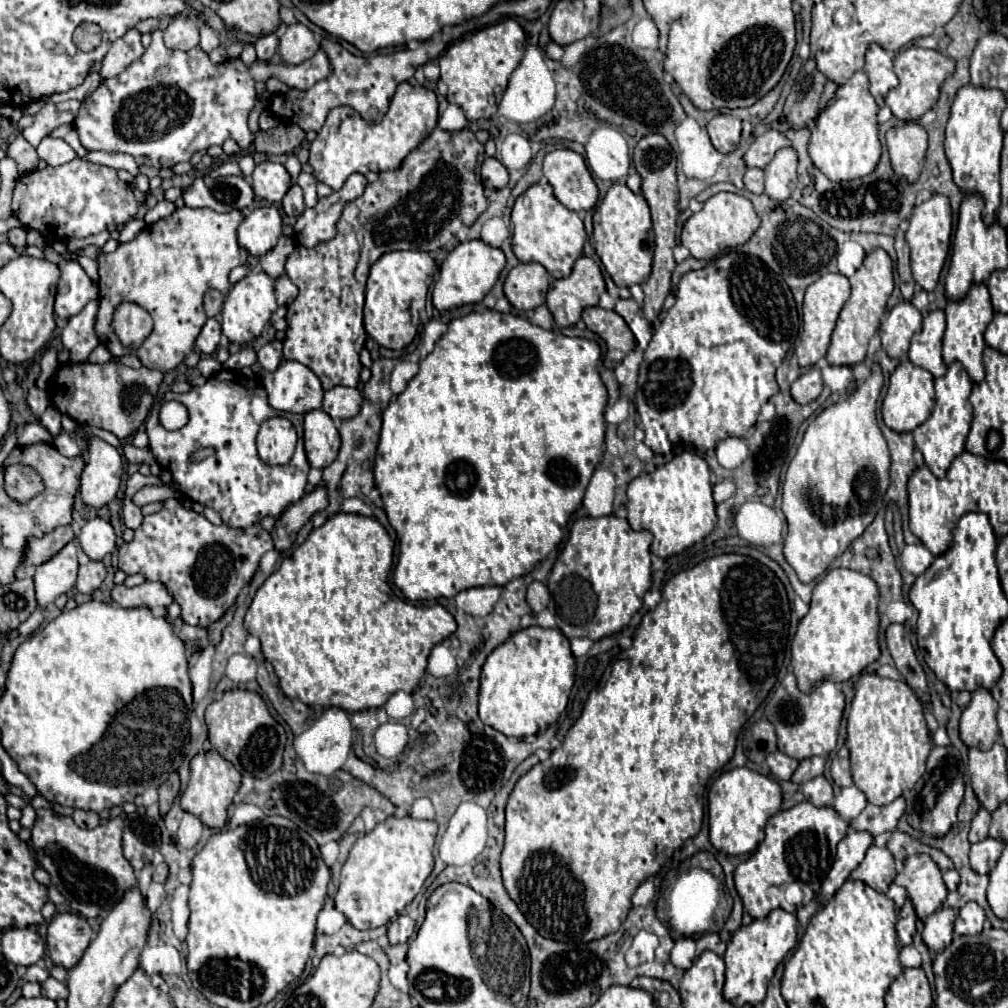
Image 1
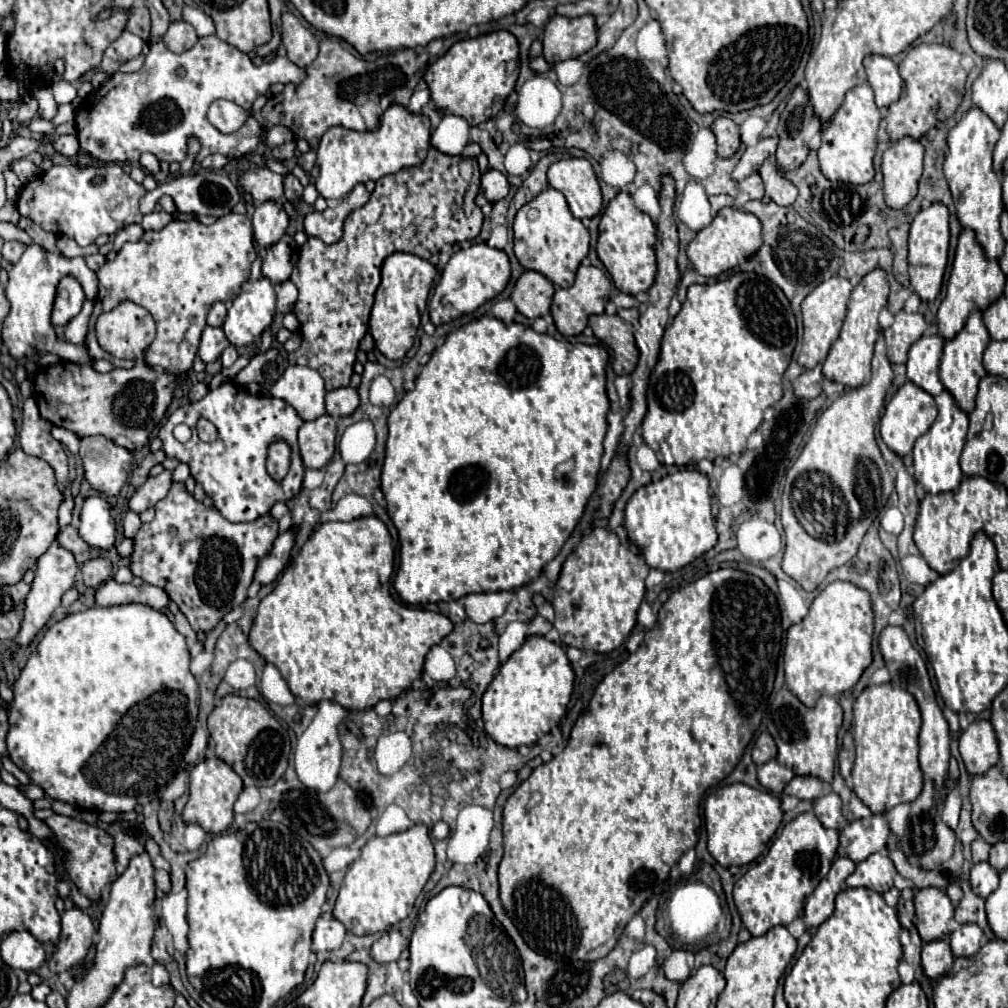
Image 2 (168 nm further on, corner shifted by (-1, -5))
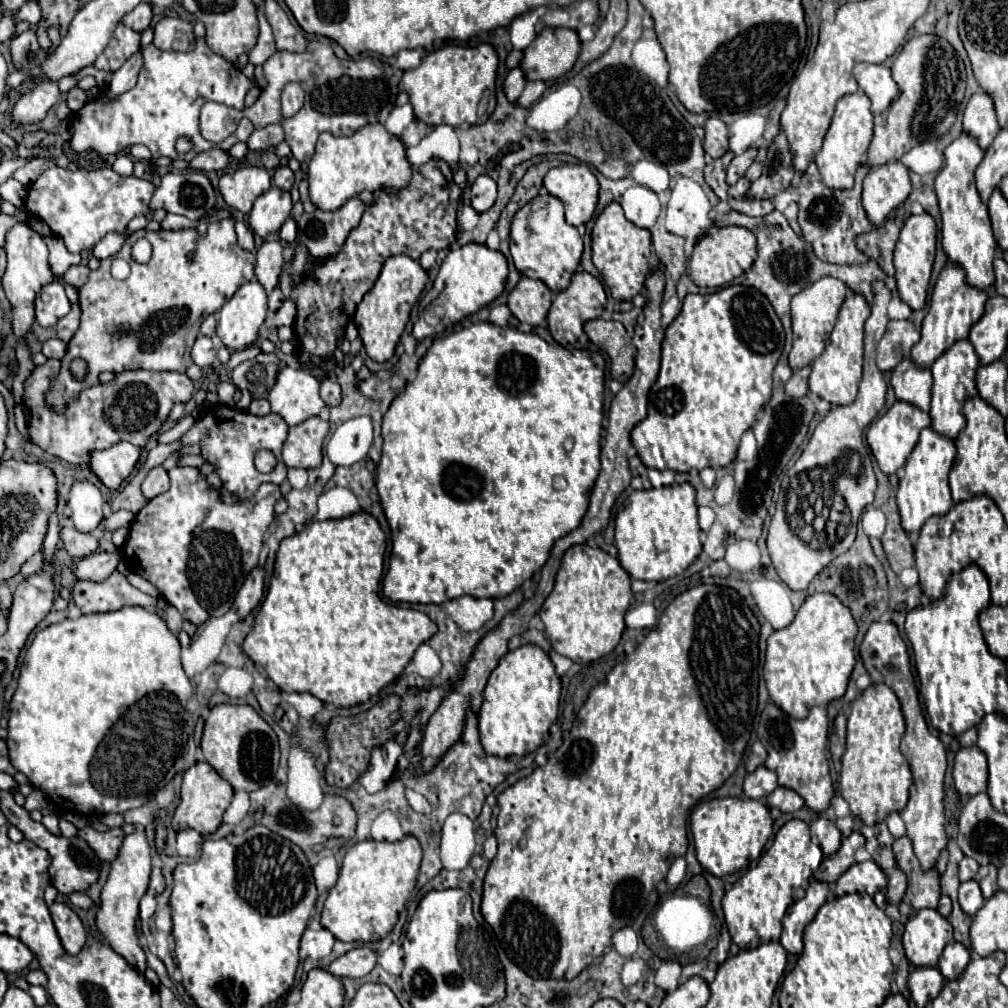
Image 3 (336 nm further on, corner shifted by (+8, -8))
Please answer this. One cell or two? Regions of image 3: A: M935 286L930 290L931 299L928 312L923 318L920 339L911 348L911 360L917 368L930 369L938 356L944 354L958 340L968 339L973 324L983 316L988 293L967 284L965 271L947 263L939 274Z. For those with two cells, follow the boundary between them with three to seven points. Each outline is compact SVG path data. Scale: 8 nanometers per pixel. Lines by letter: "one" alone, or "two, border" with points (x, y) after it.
A: one

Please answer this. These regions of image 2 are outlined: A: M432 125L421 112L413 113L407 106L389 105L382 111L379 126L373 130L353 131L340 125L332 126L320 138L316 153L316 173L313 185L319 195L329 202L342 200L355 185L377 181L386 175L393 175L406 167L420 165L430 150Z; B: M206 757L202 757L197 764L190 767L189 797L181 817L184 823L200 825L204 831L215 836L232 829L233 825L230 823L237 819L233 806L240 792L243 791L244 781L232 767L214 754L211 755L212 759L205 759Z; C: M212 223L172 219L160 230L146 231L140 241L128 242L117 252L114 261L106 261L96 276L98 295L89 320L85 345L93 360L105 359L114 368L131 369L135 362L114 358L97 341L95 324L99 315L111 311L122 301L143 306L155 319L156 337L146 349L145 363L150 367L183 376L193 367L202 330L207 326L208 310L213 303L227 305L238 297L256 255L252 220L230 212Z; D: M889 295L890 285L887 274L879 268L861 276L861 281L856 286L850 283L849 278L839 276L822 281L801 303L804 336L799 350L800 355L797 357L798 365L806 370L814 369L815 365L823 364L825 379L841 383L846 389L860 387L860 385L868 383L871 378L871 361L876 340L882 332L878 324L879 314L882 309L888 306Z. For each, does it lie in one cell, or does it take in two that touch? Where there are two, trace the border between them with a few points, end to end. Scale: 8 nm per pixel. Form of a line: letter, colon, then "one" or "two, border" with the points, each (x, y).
A: one
B: one
C: one
D: two, border (853, 286), (846, 303), (846, 311), (839, 334), (829, 347), (823, 363)

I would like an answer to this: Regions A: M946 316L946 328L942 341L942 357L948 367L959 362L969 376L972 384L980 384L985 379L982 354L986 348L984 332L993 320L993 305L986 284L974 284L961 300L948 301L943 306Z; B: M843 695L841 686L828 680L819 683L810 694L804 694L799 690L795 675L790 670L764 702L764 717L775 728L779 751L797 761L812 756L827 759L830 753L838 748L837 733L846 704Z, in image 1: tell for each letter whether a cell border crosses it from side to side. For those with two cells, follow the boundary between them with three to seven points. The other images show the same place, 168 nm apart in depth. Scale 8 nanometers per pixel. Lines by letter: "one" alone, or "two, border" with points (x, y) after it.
A: one
B: one

